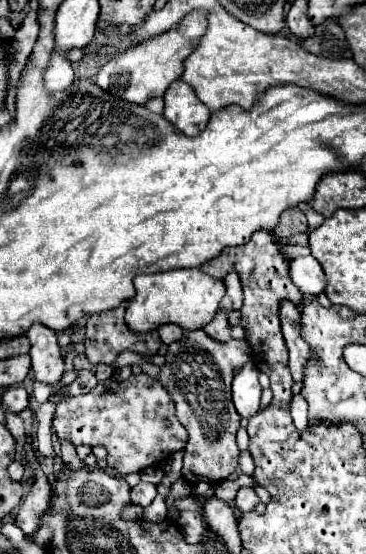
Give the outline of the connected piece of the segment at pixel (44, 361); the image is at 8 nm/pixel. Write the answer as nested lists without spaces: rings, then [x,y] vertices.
[[[35,324],[29,332],[27,332],[27,338],[31,340],[31,360],[33,360],[33,372],[35,372],[35,378],[39,382],[45,382],[45,384],[51,384],[55,386],[51,396],[57,396],[63,392],[59,384],[63,372],[65,372],[65,362],[63,362],[63,354],[59,350],[59,344],[57,344],[57,336],[53,330],[49,330],[47,326],[41,326],[41,324]]]

